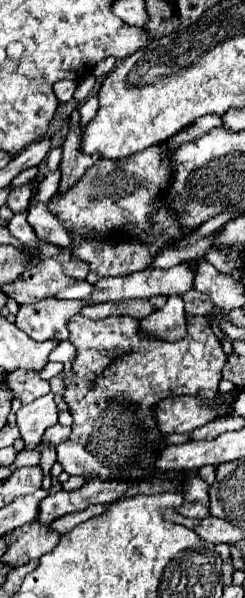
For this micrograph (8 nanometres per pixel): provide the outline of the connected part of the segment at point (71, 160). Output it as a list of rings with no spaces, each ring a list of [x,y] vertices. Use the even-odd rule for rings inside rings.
[[[79,109],[71,113],[69,123],[73,125],[73,129],[67,133],[67,139],[63,143],[63,159],[59,165],[61,181],[59,181],[57,195],[67,193],[85,175],[85,171],[97,161],[97,155],[81,155],[81,151],[77,151],[81,143],[81,131],[83,131],[79,127]]]

